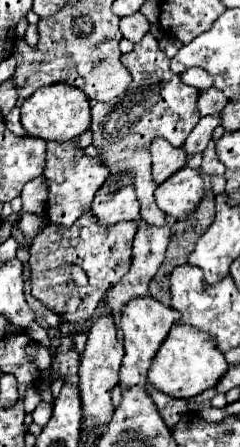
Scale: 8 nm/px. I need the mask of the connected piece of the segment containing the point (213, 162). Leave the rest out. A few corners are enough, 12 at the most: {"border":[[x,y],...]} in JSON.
{"border":[[214,141],[204,149],[200,171],[206,175],[224,175]]}

